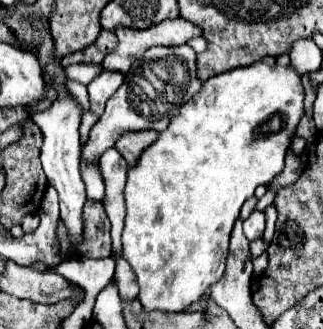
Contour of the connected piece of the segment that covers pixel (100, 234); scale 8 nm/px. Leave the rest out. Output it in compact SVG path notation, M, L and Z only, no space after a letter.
M87 200L85 211L85 243L75 249L75 253L85 255L89 259L103 259L111 257L111 237L109 237L109 219L103 211L102 203Z

